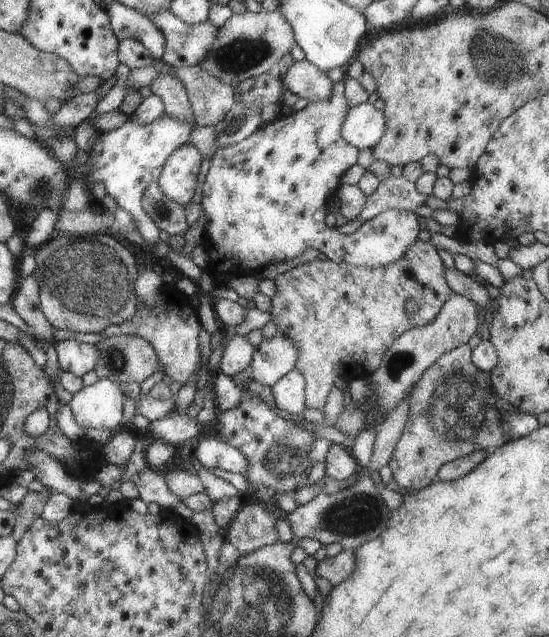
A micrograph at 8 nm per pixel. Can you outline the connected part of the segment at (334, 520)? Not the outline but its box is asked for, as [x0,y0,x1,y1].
[286,475,390,552]

